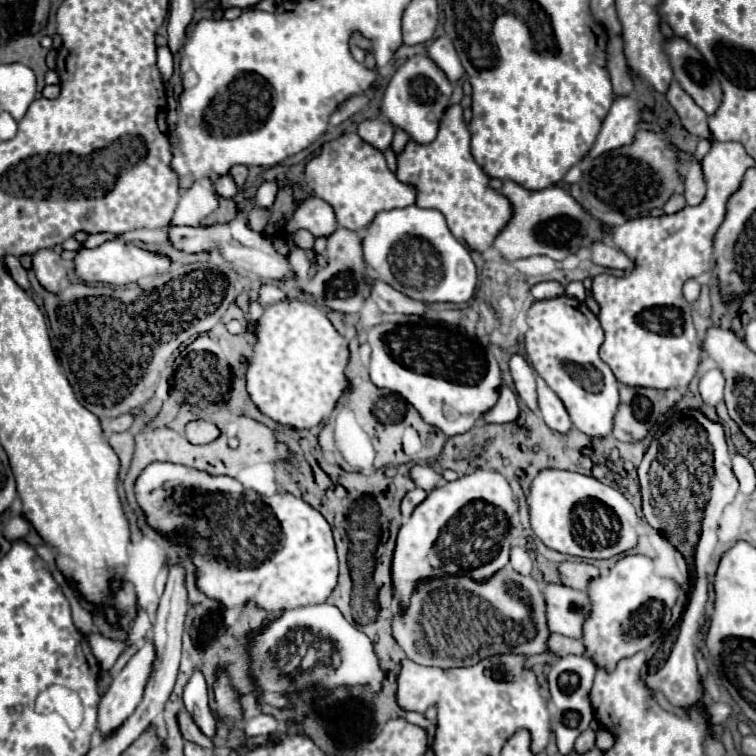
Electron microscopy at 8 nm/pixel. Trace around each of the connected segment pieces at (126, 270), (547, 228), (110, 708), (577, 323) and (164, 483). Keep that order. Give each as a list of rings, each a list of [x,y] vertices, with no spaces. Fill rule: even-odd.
[[[111,240],[105,242],[93,250],[83,248],[77,256],[75,256],[75,272],[83,282],[107,282],[107,284],[129,284],[135,282],[139,278],[147,278],[159,272],[167,272],[171,266],[171,258],[157,254],[157,252],[149,252],[143,248],[137,248],[131,242],[121,242],[121,240]]]
[[[505,180],[501,194],[509,198],[513,206],[513,218],[497,236],[495,248],[509,262],[529,256],[549,256],[553,260],[565,260],[569,254],[581,248],[591,248],[591,244],[603,240],[603,236],[609,234],[609,226],[601,218],[587,212],[567,190],[559,186],[531,192],[517,182]]]
[[[145,640],[145,646],[131,656],[125,668],[113,678],[109,690],[99,704],[99,730],[103,736],[109,736],[141,702],[145,684],[151,676],[151,666],[155,662],[155,646],[151,640]]]
[[[559,296],[533,302],[527,310],[525,350],[527,360],[547,386],[565,404],[577,430],[591,438],[607,438],[619,406],[619,382],[611,368],[599,358],[603,330],[597,316],[575,298]]]
[[[155,462],[149,464],[137,478],[135,498],[147,514],[147,522],[155,530],[165,534],[173,532],[175,528],[185,530],[187,542],[195,550],[193,562],[199,572],[199,590],[203,590],[209,598],[223,602],[225,606],[233,608],[255,602],[263,610],[289,610],[307,604],[321,604],[337,584],[339,568],[331,526],[315,508],[295,498],[293,494],[265,498],[253,490],[243,488],[229,476],[209,476],[205,472],[183,468],[181,464]],[[193,492],[199,496],[199,508],[183,506],[191,500]]]

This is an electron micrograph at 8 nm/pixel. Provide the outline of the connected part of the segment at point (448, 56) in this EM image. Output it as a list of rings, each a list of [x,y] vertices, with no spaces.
[[[441,36],[441,38],[433,40],[427,54],[429,54],[429,58],[433,58],[437,62],[437,66],[441,66],[441,70],[447,74],[447,78],[451,82],[457,82],[463,76],[461,60],[459,60],[449,36]]]

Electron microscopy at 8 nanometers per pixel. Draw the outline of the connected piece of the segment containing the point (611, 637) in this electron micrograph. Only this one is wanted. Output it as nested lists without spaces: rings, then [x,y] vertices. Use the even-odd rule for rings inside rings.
[[[625,556],[621,558],[605,576],[595,578],[589,584],[589,596],[591,596],[591,616],[589,622],[585,622],[583,630],[583,644],[587,646],[587,656],[595,662],[605,666],[607,670],[613,670],[613,666],[625,658],[633,656],[639,650],[647,650],[669,626],[671,608],[677,600],[677,584],[671,578],[661,578],[653,570],[653,560],[647,556]]]

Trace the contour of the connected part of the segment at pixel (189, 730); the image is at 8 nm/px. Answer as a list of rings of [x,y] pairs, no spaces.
[[[181,710],[181,712],[177,714],[177,722],[179,722],[179,732],[181,732],[181,736],[183,736],[185,740],[195,742],[195,744],[203,746],[205,750],[213,750],[213,748],[215,748],[213,742],[211,742],[207,736],[201,734],[201,730],[197,728],[197,724],[193,722],[193,718],[191,718],[185,710]]]

